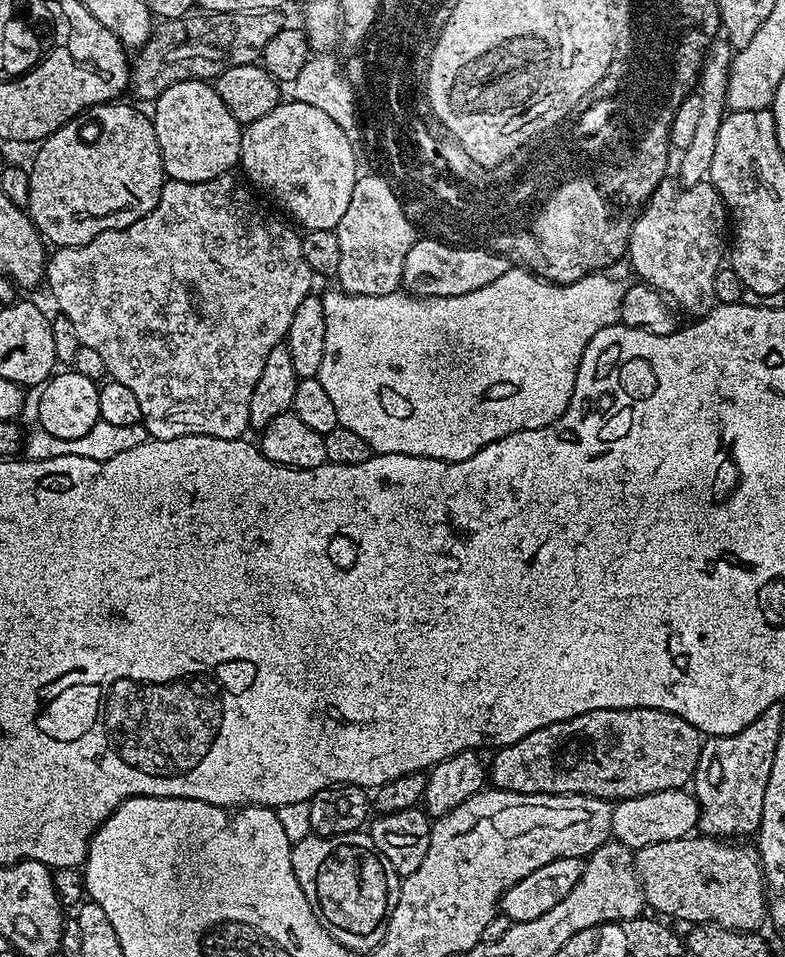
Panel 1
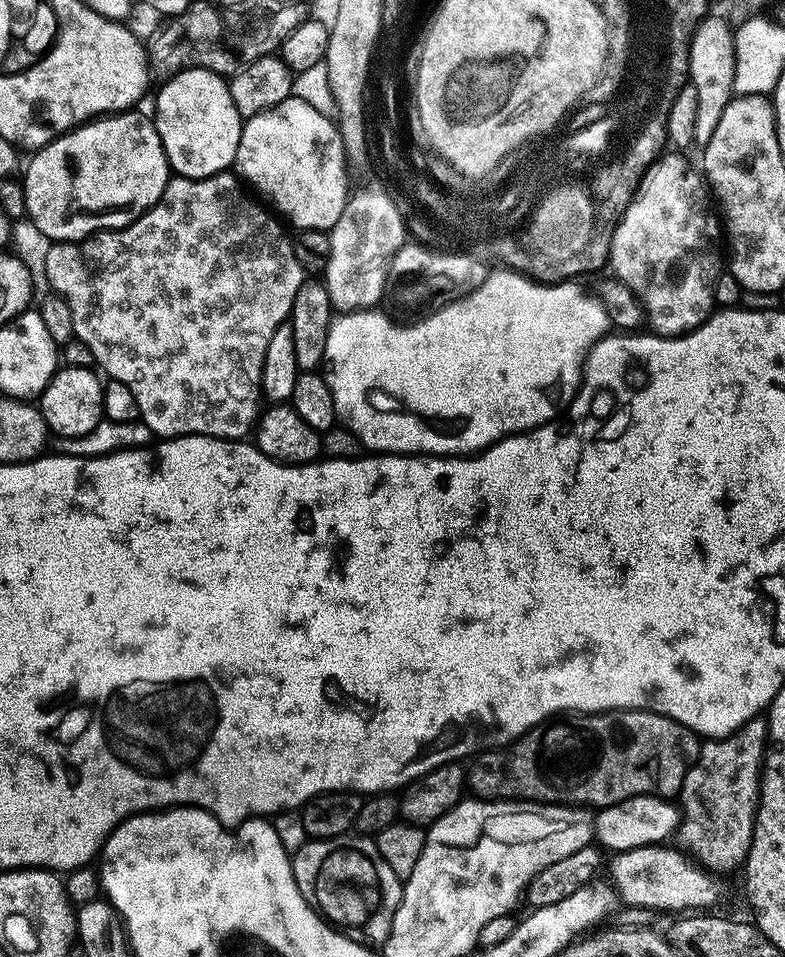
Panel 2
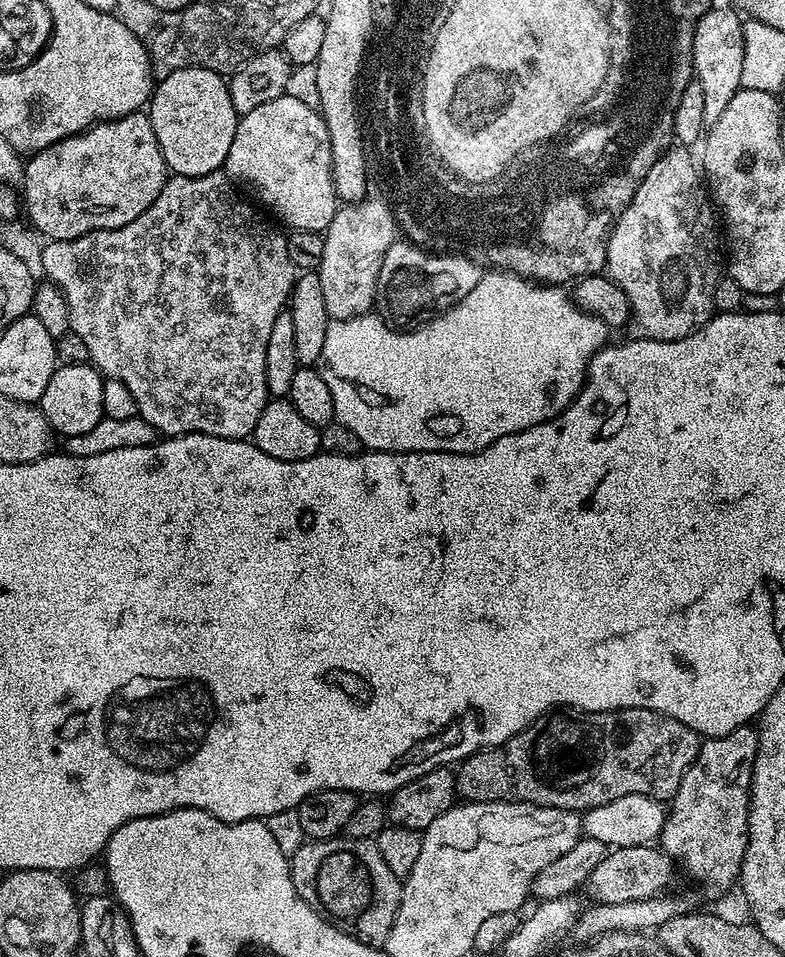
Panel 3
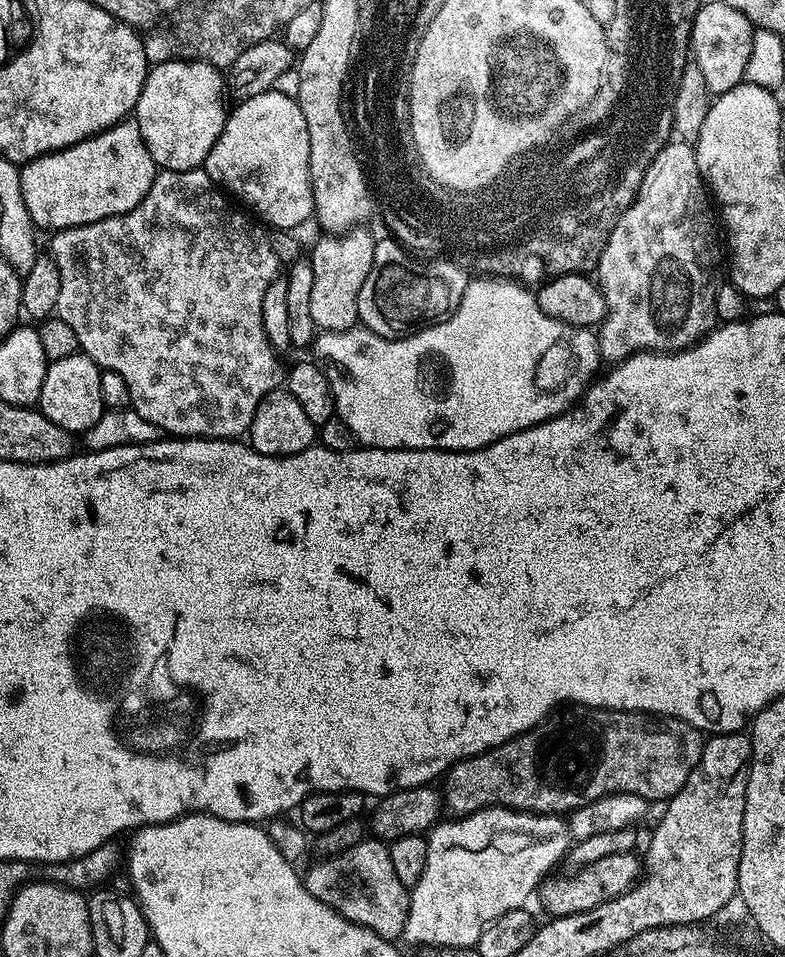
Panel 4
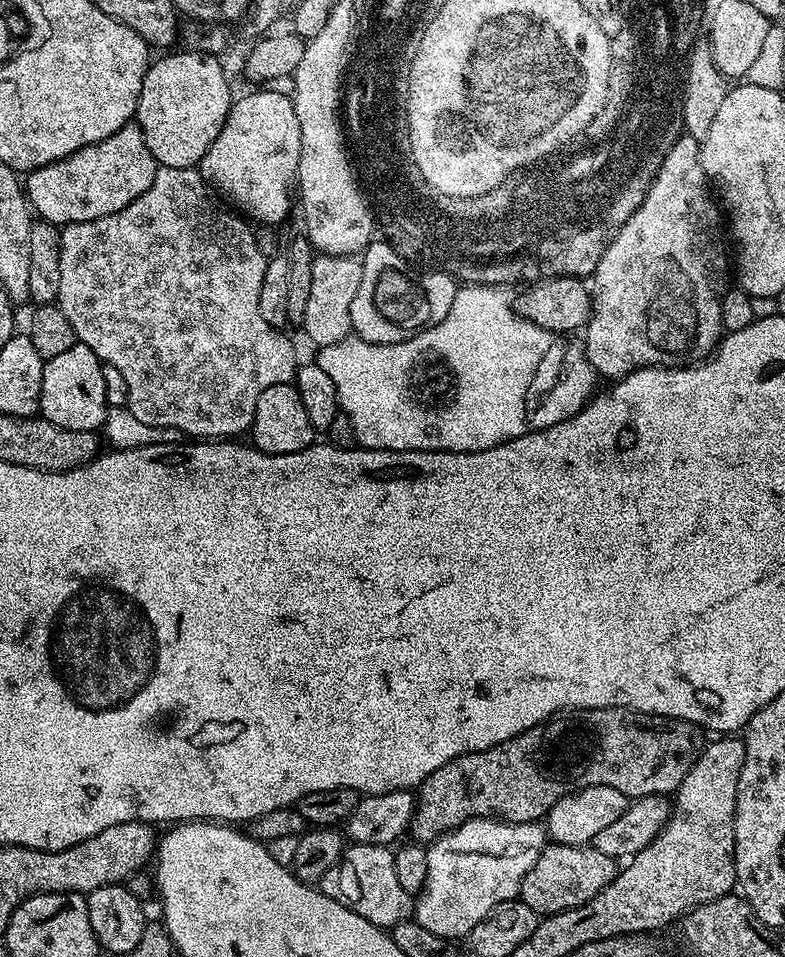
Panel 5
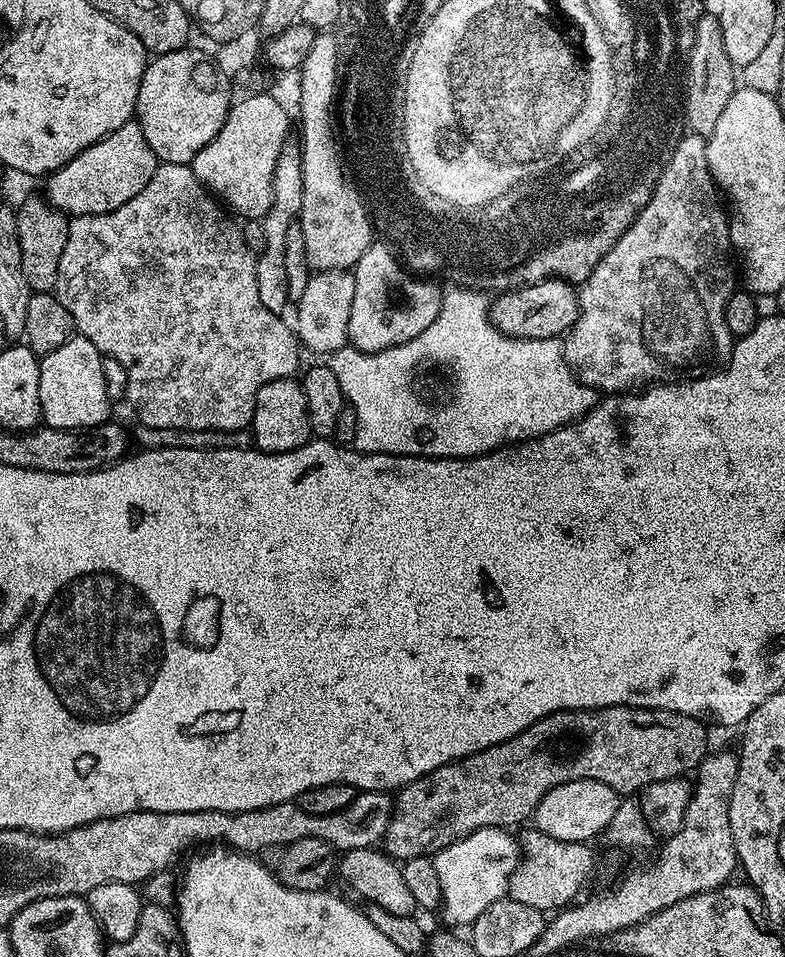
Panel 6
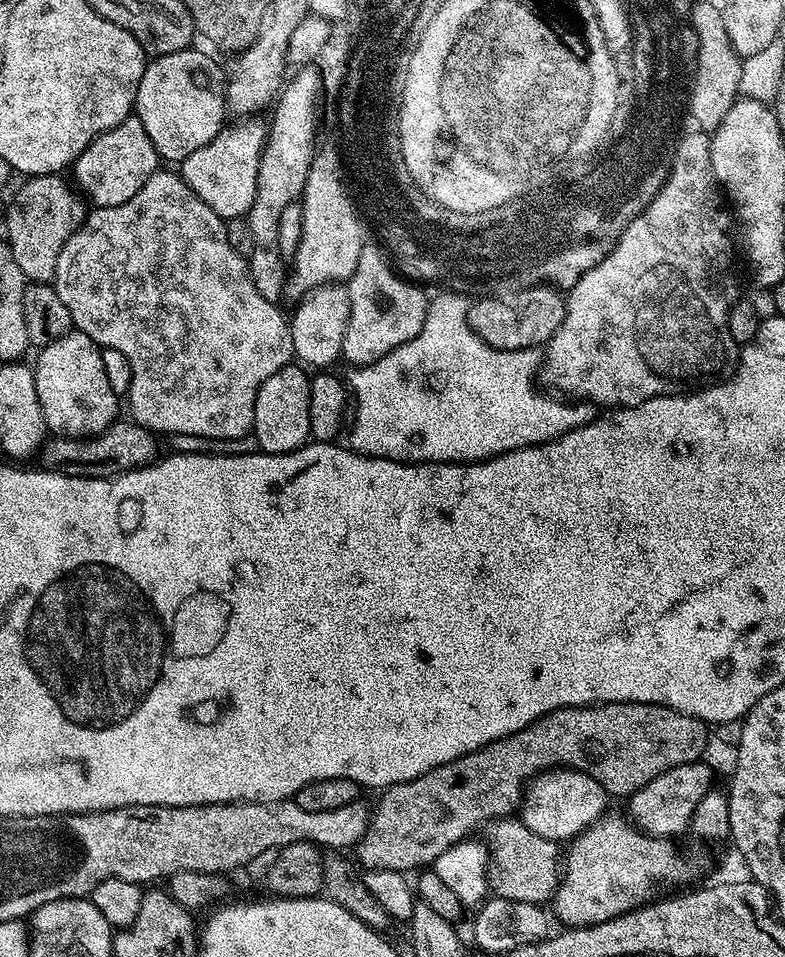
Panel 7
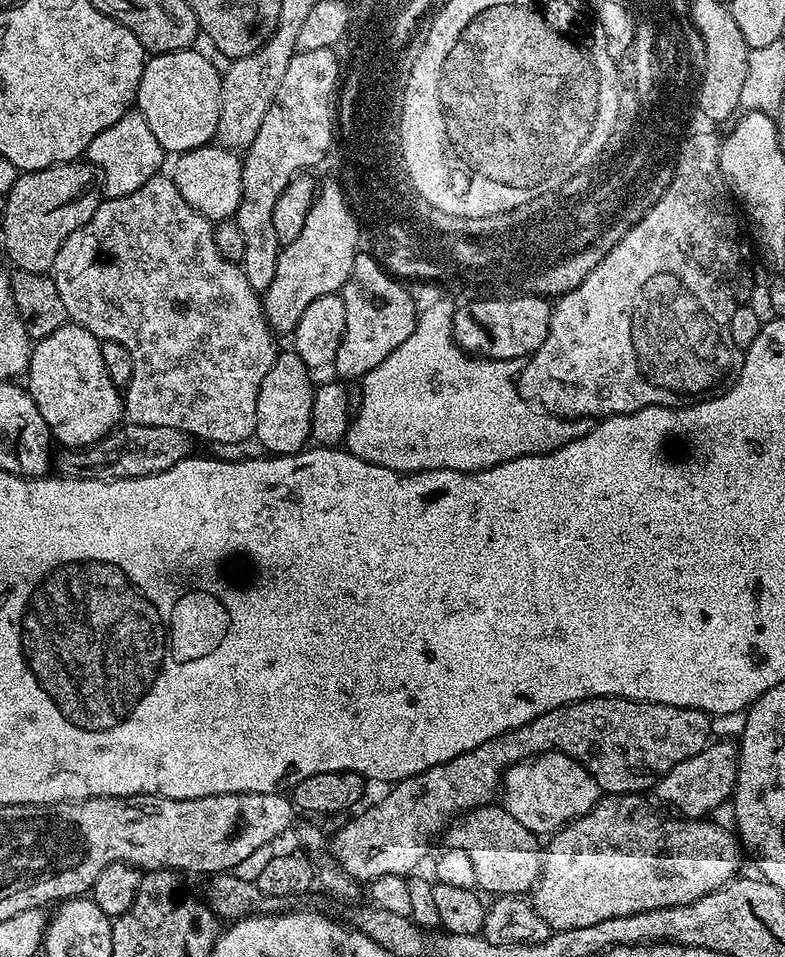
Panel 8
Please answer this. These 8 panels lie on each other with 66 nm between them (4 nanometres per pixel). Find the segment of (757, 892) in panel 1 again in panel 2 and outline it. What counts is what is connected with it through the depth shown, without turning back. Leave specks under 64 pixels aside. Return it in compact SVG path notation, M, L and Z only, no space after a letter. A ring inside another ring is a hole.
M651 844L618 852L611 857L619 899L636 908L653 908L656 912L676 912L675 914L715 909L712 907L720 900L720 884L712 877L715 875L679 847L668 847L664 844Z

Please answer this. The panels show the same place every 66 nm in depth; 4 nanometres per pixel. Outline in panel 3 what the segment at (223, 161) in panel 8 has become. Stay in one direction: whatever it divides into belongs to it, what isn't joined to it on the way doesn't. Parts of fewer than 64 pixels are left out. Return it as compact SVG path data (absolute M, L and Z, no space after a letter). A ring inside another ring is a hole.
M279 96L243 113L237 119L234 142L230 142L230 154L226 154L223 171L233 181L245 180L246 183L253 184L261 202L273 212L271 215L281 225L289 224L289 229L323 233L336 213L338 197L332 181L332 143L328 127L317 109L297 98Z

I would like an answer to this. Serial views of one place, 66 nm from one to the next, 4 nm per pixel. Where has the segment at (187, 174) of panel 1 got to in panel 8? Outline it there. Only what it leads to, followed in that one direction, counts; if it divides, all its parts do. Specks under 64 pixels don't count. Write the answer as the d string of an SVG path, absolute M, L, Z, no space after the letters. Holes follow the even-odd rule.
M192 48L152 54L144 61L135 107L144 115L165 153L179 154L213 143L222 98L221 69Z

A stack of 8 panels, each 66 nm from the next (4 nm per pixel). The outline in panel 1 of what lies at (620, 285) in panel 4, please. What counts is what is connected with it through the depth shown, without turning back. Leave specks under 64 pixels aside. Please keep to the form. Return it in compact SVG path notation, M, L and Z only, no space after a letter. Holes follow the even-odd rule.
M666 178L657 186L652 197L648 199L648 203L644 205L644 209L642 209L639 216L636 217L636 221L632 223L632 233L628 235L626 260L627 263L632 263L633 270L640 275L637 277L639 277L643 283L648 284L651 288L657 288L660 292L663 292L665 297L667 297L667 299L671 301L671 303L675 305L681 313L683 313L682 311L689 312L689 314L692 315L692 318L699 318L704 316L707 312L711 312L717 305L714 292L714 278L726 260L726 236L724 240L723 232L726 232L726 209L724 207L723 200L721 200L719 194L716 193L716 187L714 187L711 182L694 184L689 188L686 188L676 182L671 184L671 179Z

